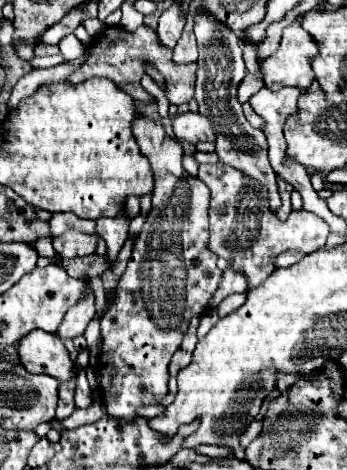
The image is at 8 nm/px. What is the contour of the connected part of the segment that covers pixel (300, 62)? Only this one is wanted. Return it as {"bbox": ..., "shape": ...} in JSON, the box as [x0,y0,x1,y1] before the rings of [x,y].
{"bbox":[261,17,319,91],"shape":[[[297,17],[285,27],[279,49],[271,57],[261,59],[263,81],[271,91],[279,91],[287,85],[307,89],[315,79],[311,59],[319,53],[319,43],[303,31],[301,19],[303,17]]]}

